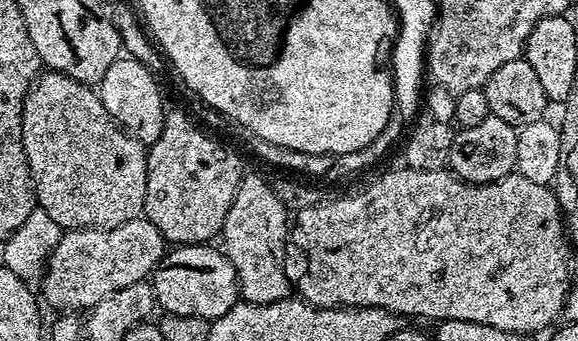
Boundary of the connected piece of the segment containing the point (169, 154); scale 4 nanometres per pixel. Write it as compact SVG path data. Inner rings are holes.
M168 111L161 138L147 148L147 181L143 216L157 226L171 246L205 244L222 233L225 214L233 206L245 169L239 156L219 140L206 136L183 112Z

